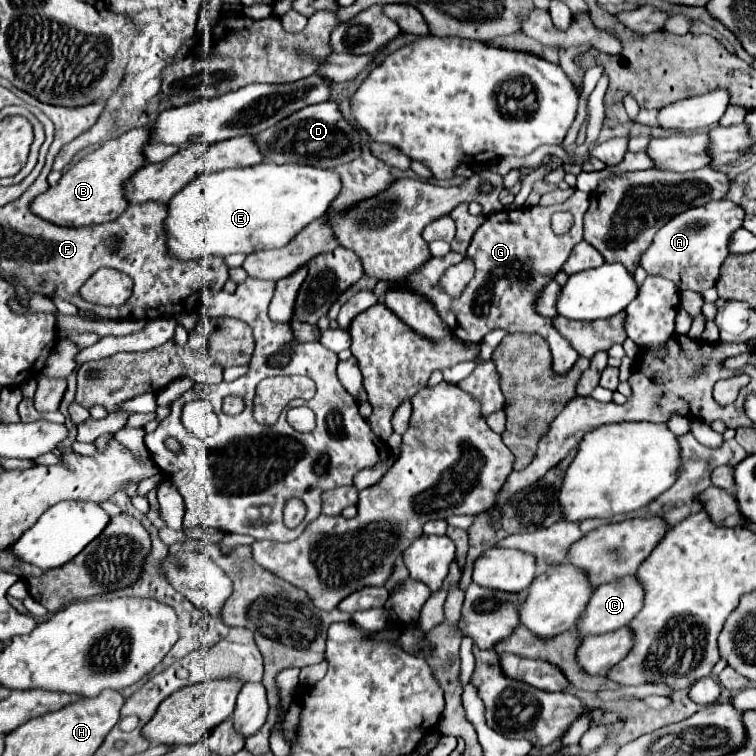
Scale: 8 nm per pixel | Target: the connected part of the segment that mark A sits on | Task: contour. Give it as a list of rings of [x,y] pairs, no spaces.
[[[712,200],[700,208],[686,210],[672,218],[654,238],[652,246],[644,252],[640,264],[648,274],[664,274],[680,290],[704,292],[718,280],[720,266],[728,256],[728,242],[732,234],[742,228],[744,210],[730,200]]]

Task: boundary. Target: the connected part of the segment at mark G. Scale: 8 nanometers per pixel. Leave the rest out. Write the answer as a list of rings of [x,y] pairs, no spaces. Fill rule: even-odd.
[[[576,190],[564,204],[556,204],[548,208],[536,205],[512,212],[500,210],[488,214],[484,224],[472,236],[474,240],[472,262],[476,266],[474,278],[468,282],[468,286],[458,298],[448,296],[440,286],[440,276],[446,272],[444,260],[450,260],[450,266],[464,260],[464,256],[456,256],[452,252],[444,258],[432,258],[430,262],[426,262],[416,274],[408,276],[408,282],[416,290],[420,290],[420,294],[428,296],[430,302],[434,302],[436,310],[440,312],[446,326],[456,338],[478,344],[490,330],[496,328],[530,330],[548,340],[554,356],[554,368],[558,370],[558,374],[564,374],[578,360],[578,352],[554,328],[550,318],[536,314],[534,304],[536,298],[542,294],[544,286],[554,280],[554,276],[558,274],[558,270],[562,270],[574,246],[582,240],[582,216],[586,210],[588,210],[588,194]],[[558,210],[568,210],[574,214],[572,230],[562,236],[556,236],[550,226],[550,218]],[[510,276],[518,276],[518,278],[510,278]]]

